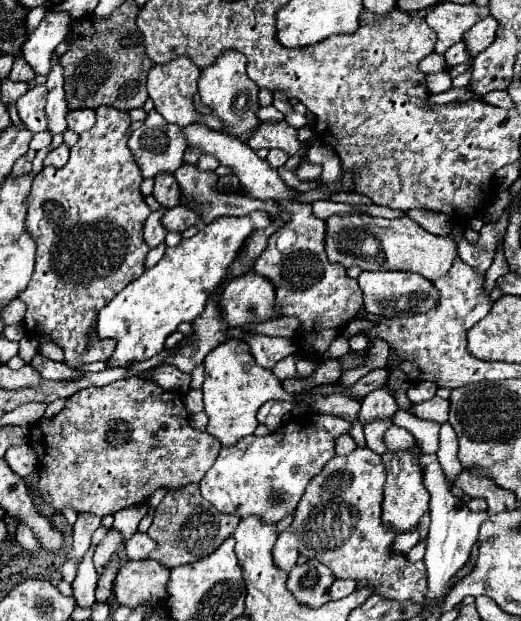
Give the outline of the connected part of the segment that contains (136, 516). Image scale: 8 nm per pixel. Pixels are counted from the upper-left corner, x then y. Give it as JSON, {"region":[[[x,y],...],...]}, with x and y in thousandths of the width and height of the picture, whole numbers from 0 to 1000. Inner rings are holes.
{"region":[[[276,808],[234,820],[234,823],[226,823],[226,826],[219,829],[219,845],[215,845],[215,852],[223,852],[223,855],[234,862],[234,878],[230,878],[226,887],[234,887],[238,878],[242,878],[242,871],[265,855],[265,844],[273,833],[282,828],[284,820],[286,810]]]}

